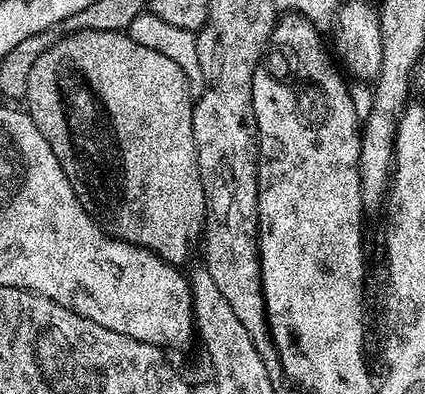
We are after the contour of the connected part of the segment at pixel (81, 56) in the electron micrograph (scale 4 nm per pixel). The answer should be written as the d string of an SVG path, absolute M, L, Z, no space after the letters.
M76 30L59 37L42 55L32 64L26 81L25 109L36 124L40 136L48 140L48 148L60 160L60 168L64 168L64 176L68 176L68 184L72 184L72 192L80 200L80 204L90 213L92 220L105 234L120 239L133 246L151 250L168 264L179 268L185 267L190 253L196 243L203 237L205 224L205 196L204 184L201 183L200 168L197 167L197 146L193 139L193 110L195 95L190 93L188 80L184 72L168 56L160 52L152 52L152 48L144 48L144 44L136 44L129 33L120 30Z

